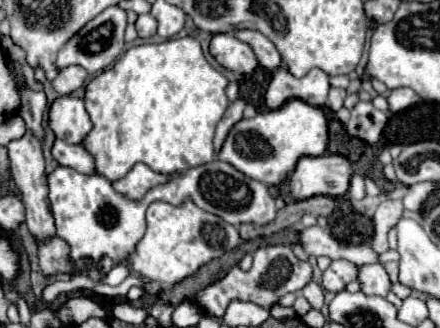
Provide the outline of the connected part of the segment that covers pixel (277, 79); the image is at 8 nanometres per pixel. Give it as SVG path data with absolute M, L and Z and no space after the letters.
M283 65L275 71L267 87L265 103L269 109L279 109L291 99L301 99L309 105L323 107L327 101L327 93L329 93L329 77L323 71L311 69L305 77L297 79Z

